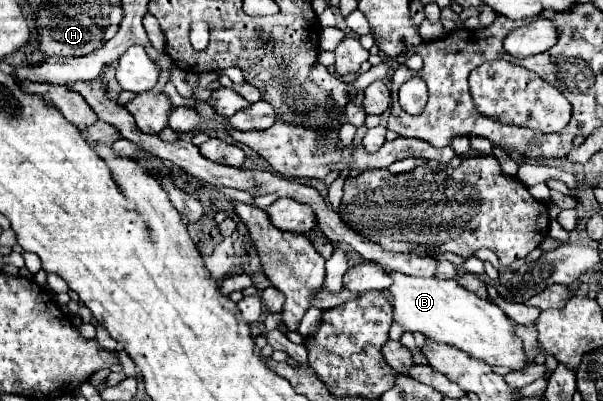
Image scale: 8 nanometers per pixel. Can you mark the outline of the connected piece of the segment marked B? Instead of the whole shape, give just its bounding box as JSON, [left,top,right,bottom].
[389,272,527,370]

